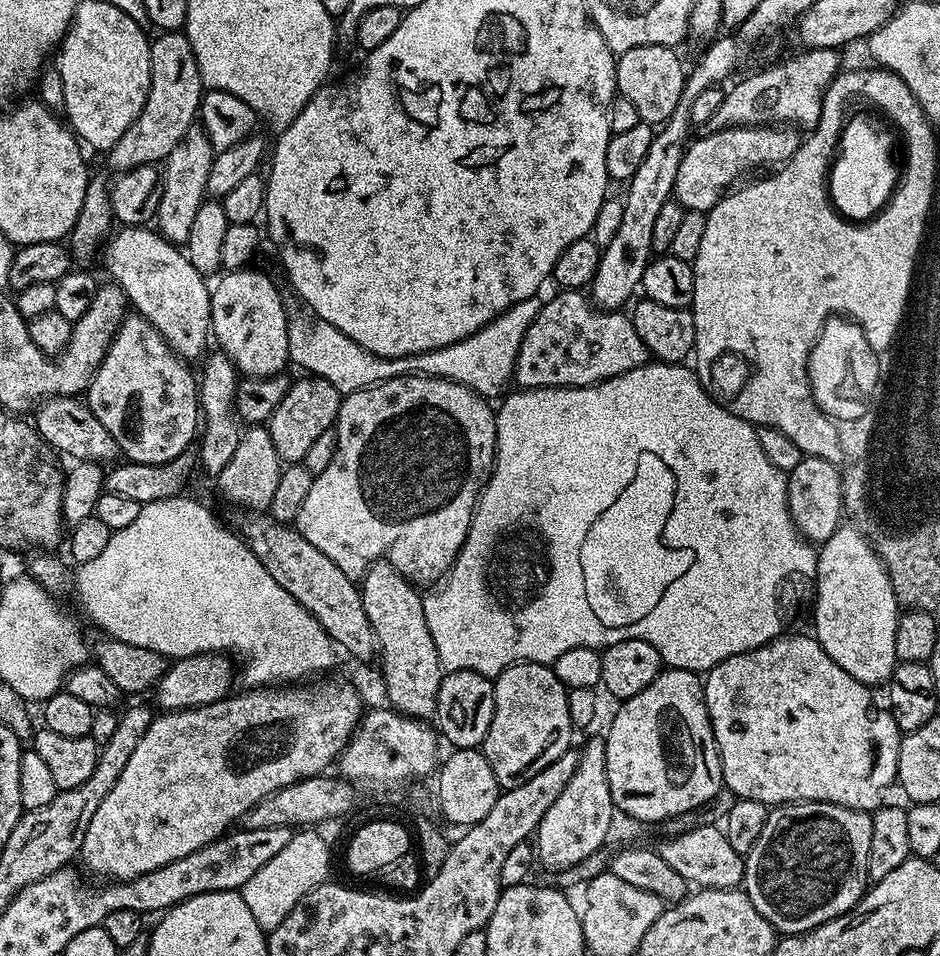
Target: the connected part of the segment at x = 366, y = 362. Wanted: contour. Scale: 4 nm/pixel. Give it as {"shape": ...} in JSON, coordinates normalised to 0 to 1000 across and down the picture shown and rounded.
{"shape":[[[573,309],[565,310],[543,320],[543,324],[538,324],[504,349],[479,362],[450,368],[447,372],[429,372],[418,377],[394,370],[394,366],[385,366],[385,362],[381,362],[377,354],[368,354],[368,349],[364,349],[360,341],[351,341],[351,337],[338,335],[331,328],[312,329],[306,336],[306,374],[312,382],[324,385],[322,388],[327,392],[351,400],[351,404],[355,404],[355,408],[363,412],[379,410],[383,406],[397,406],[399,402],[405,402],[420,393],[444,389],[449,393],[482,397],[511,414],[524,416],[523,414],[534,413],[536,405],[546,401],[555,354],[560,354],[560,345],[564,345],[568,333],[572,333],[576,317]]]}

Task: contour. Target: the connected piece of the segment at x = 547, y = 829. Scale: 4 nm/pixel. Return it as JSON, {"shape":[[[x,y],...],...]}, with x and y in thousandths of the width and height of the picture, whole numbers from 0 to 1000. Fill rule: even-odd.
{"shape":[[[634,770],[626,774],[617,787],[615,805],[611,805],[611,814],[602,818],[598,831],[594,831],[590,839],[585,839],[585,847],[577,851],[577,860],[568,871],[568,886],[573,907],[584,908],[584,913],[602,910],[613,906],[628,893],[641,888],[651,870],[651,854],[653,842],[649,831],[649,818],[645,814],[645,780],[644,771]]]}

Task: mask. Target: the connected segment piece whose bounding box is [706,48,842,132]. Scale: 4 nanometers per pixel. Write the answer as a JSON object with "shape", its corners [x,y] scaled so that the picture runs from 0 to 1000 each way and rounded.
{"shape":[[[865,50],[852,53],[852,59],[843,59],[835,67],[823,67],[801,79],[793,82],[771,95],[768,111],[755,123],[753,138],[793,132],[821,132],[829,128],[834,132],[852,130],[855,136],[867,136],[872,127],[872,116],[879,94],[895,74],[895,55],[888,50]]]}

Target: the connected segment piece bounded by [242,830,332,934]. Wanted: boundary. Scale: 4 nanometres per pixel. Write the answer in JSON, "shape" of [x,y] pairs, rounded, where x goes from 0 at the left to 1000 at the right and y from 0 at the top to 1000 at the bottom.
{"shape":[[[319,868],[311,873],[309,881],[304,881],[304,886],[291,893],[266,923],[262,923],[257,930],[257,936],[262,944],[262,949],[266,951],[266,956],[270,956],[270,964],[274,964],[277,972],[281,976],[291,973],[309,952],[322,937],[330,935],[339,925],[346,924],[350,919],[349,903],[353,895],[349,892],[349,883],[340,874],[335,874],[335,869]]]}

